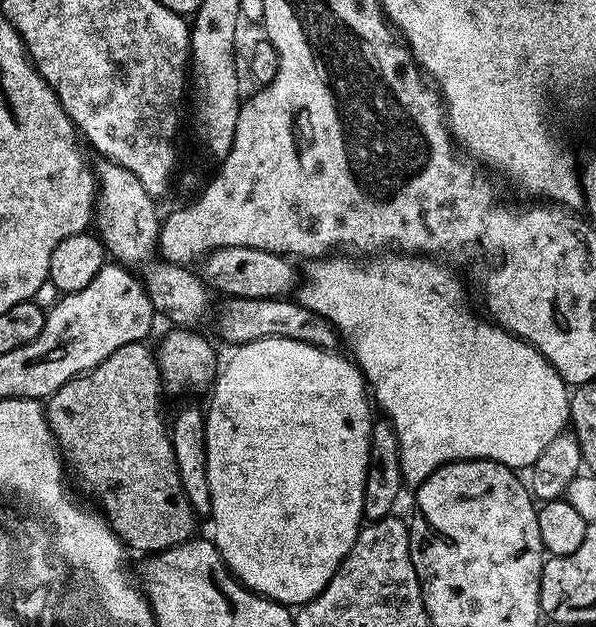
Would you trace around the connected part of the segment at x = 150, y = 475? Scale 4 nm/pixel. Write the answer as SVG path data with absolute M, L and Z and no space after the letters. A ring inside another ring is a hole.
M145 341L127 343L127 347L119 347L119 351L107 355L107 359L94 369L63 383L59 391L48 397L45 418L72 476L74 473L101 504L100 512L119 539L130 550L146 549L146 554L152 555L194 540L196 533L193 532L197 529L199 517L191 503L187 503L187 495L183 495L183 483L179 483L167 417L161 414L161 368L157 365L154 350L147 346Z

